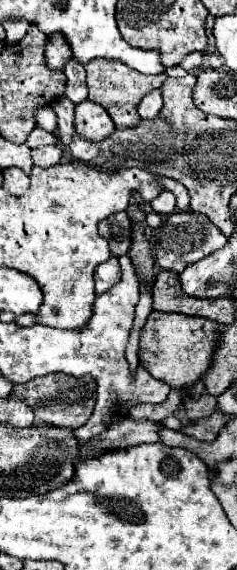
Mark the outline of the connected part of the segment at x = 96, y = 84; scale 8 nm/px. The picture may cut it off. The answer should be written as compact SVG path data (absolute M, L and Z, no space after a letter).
M94 59L90 63L86 63L86 73L88 73L88 79L86 79L86 85L88 85L88 99L102 105L108 115L112 117L114 125L118 131L122 129L130 129L132 125L138 125L142 119L138 117L138 101L158 89L164 79L166 79L166 73L160 73L160 75L142 75L130 67L126 67L124 63L120 61L112 61L112 59Z

